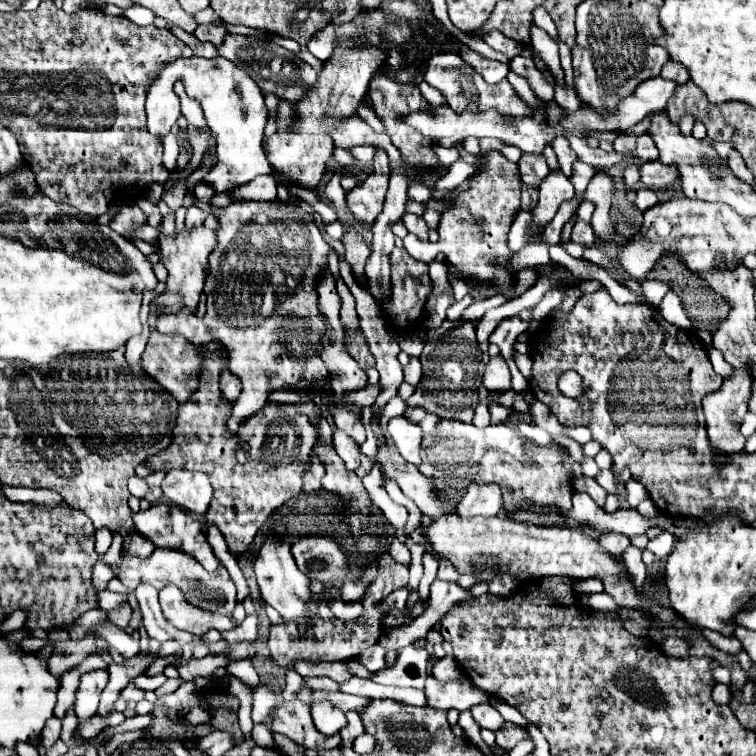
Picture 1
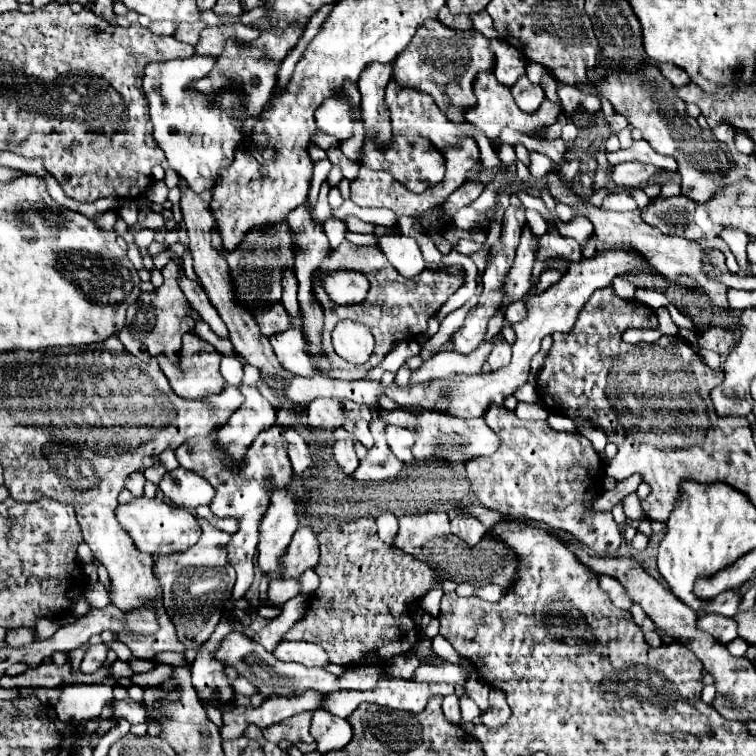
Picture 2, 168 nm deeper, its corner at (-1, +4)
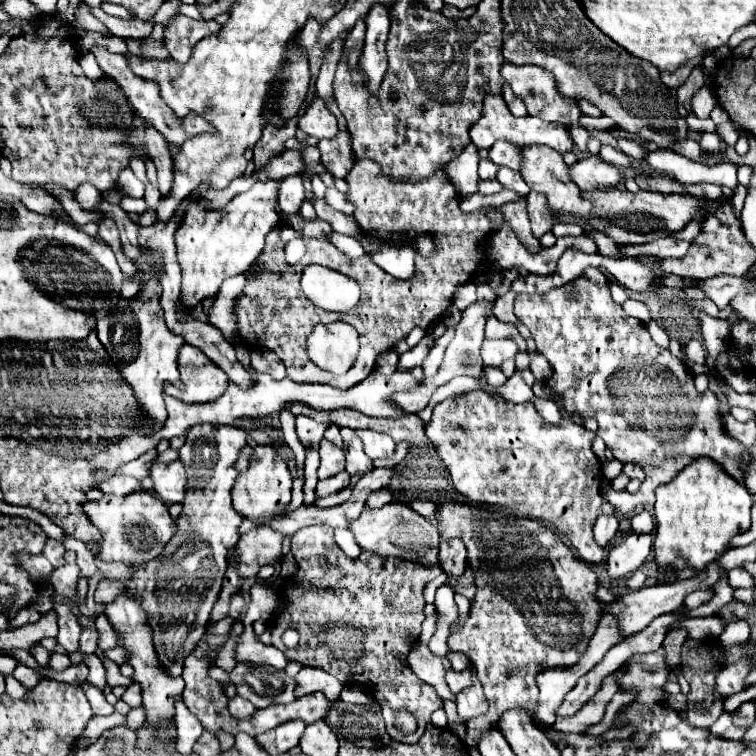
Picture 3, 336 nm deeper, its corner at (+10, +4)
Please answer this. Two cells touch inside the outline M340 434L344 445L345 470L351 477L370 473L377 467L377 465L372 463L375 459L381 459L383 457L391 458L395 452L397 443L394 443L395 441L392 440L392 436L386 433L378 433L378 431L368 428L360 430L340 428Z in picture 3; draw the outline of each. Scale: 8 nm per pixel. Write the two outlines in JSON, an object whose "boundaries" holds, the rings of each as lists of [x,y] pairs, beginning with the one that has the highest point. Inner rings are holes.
{"boundaries":[[[[340,428],[344,445],[345,470],[351,477],[370,473],[377,467],[372,463],[372,459],[365,455],[360,438],[355,433],[355,429]]],[[[368,428],[356,430],[355,434],[360,438],[365,455],[372,461],[393,456],[397,443],[394,443],[392,436]]]]}

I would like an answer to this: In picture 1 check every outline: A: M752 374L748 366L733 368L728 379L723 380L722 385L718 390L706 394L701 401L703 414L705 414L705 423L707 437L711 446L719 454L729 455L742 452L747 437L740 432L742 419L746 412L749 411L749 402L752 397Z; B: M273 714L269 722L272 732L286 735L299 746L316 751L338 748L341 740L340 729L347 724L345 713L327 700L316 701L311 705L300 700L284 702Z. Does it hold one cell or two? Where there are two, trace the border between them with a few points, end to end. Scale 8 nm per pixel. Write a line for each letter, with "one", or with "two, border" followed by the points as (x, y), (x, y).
A: one
B: two, border (311, 705), (310, 715), (315, 728), (326, 736), (339, 734)

